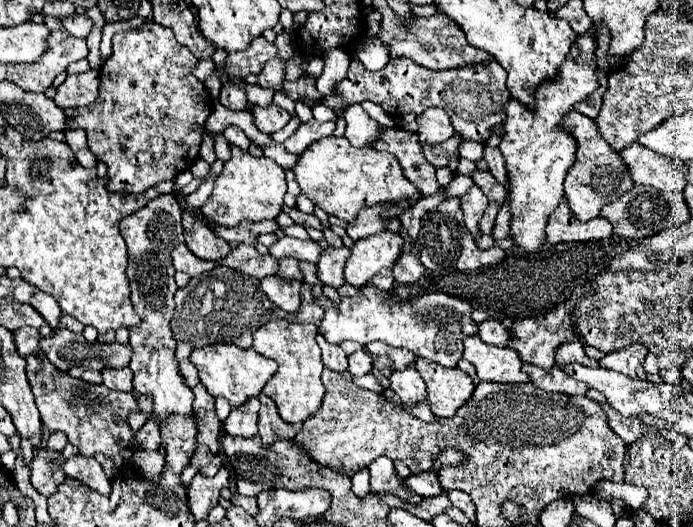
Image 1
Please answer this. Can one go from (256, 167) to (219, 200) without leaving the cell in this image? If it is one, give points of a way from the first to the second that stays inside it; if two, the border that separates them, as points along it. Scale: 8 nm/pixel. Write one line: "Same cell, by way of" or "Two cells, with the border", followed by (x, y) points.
Same cell, by way of (257, 172)

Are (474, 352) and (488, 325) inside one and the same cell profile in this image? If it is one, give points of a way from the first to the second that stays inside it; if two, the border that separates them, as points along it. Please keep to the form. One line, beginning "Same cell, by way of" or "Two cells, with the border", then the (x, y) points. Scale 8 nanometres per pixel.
Two cells, with the border (477, 334), (481, 337), (481, 340), (483, 340), (483, 342), (486, 342), (487, 344), (492, 344), (500, 347), (507, 347)

